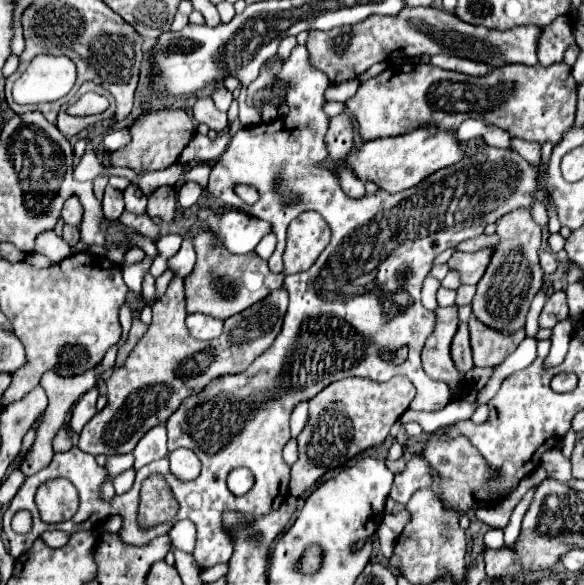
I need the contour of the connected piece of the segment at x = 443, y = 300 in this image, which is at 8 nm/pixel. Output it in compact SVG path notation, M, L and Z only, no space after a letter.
M438 288L438 294L436 294L436 300L440 306L454 306L454 300L456 300L456 292L454 290L446 290L446 288Z

